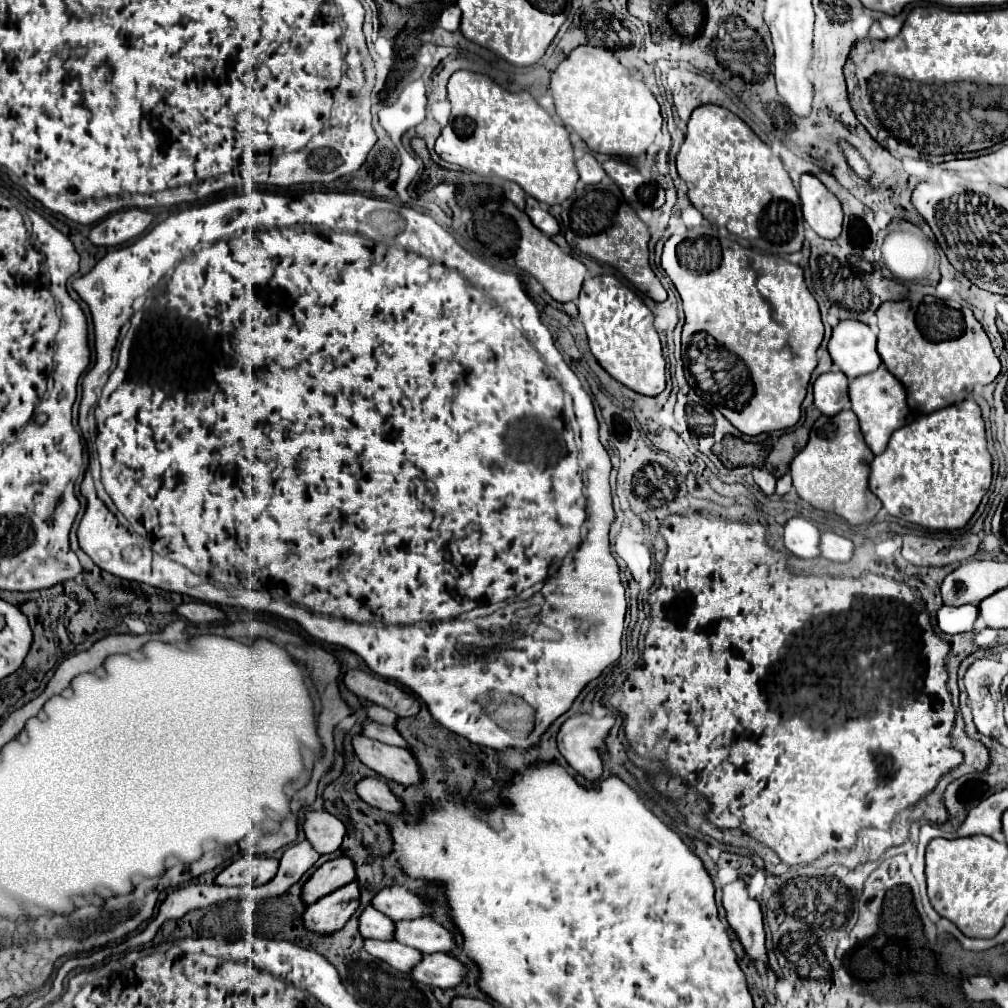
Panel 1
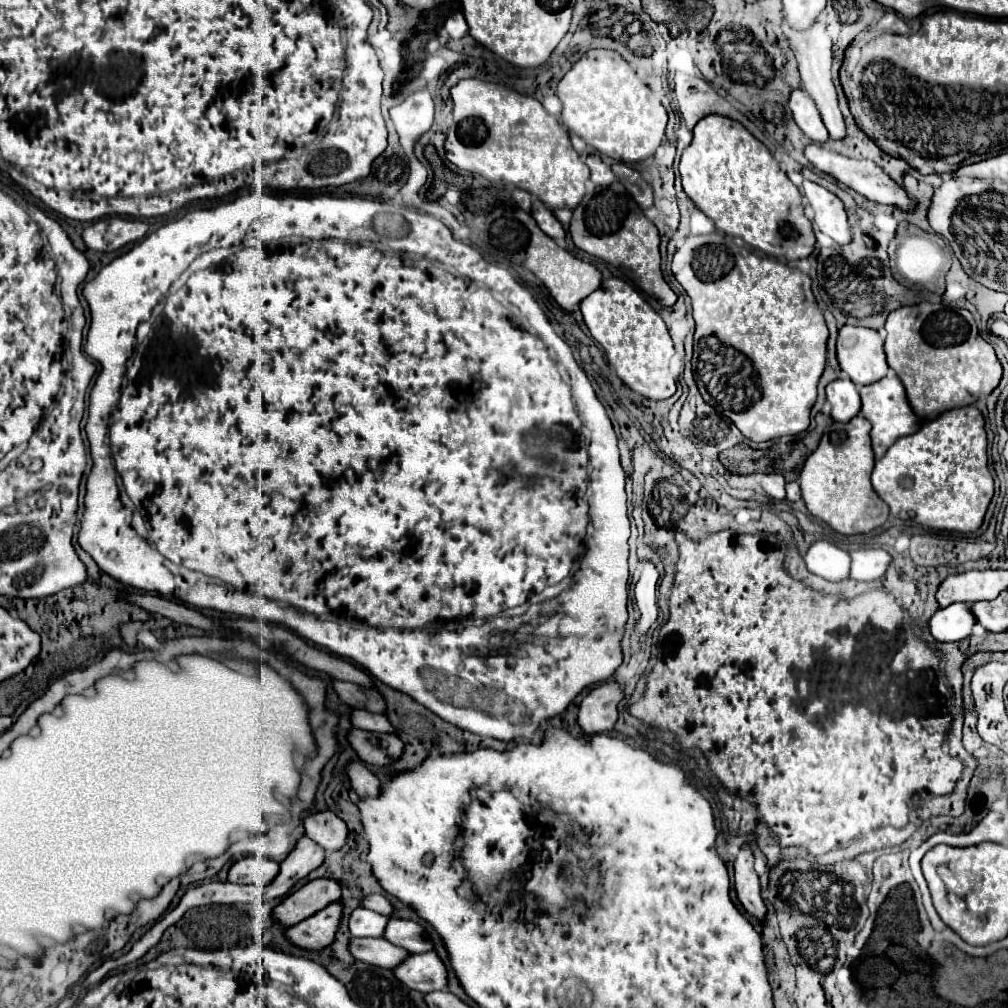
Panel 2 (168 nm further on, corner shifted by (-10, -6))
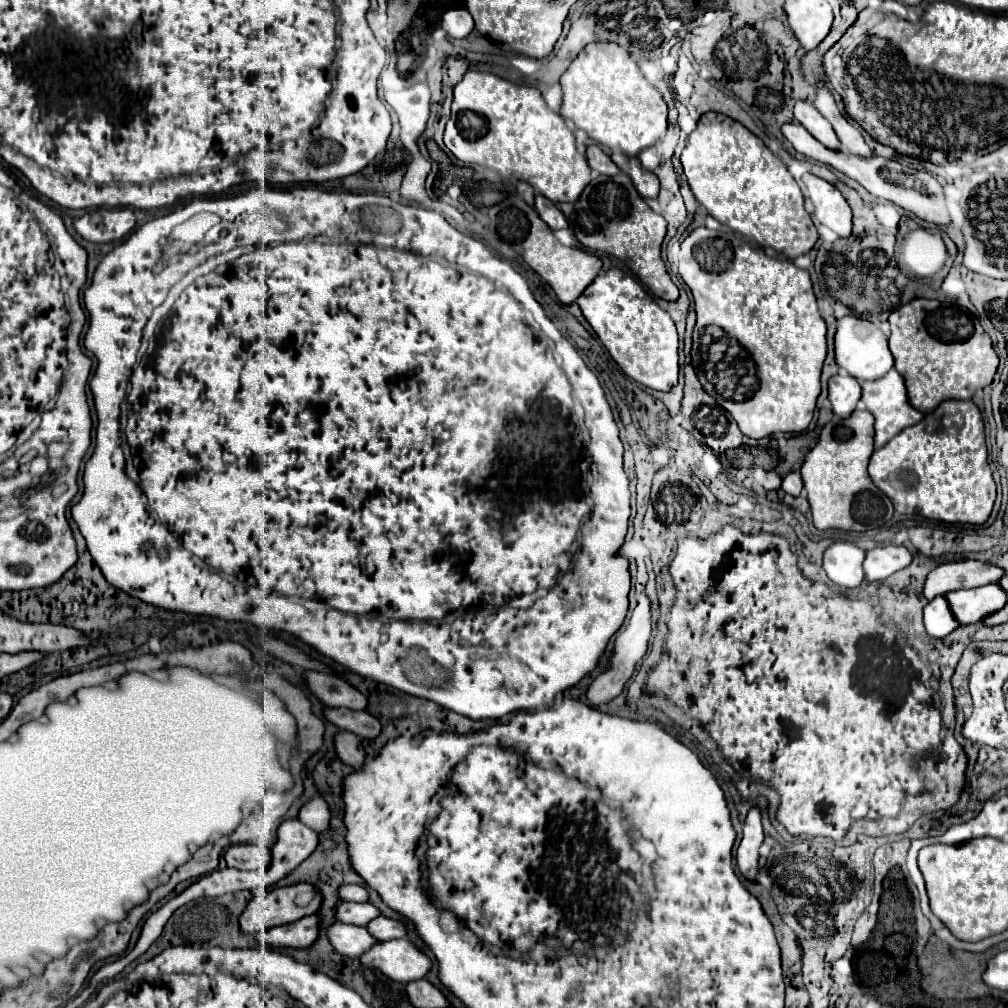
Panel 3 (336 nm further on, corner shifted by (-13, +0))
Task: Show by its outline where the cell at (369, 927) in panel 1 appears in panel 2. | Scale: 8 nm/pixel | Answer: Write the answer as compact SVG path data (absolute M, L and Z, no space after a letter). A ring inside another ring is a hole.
M359 907L349 917L349 929L353 937L383 937L387 927L387 917L371 913L365 907Z

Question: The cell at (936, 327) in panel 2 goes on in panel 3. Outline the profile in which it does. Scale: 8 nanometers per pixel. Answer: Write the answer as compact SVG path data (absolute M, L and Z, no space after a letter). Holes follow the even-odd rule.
M912 299L910 303L896 309L888 321L892 329L888 343L896 361L896 371L900 371L904 377L908 401L924 415L932 413L946 399L970 399L976 389L984 389L992 383L998 367L998 355L994 353L990 337L984 333L974 315L968 315L960 307L946 307L940 301Z

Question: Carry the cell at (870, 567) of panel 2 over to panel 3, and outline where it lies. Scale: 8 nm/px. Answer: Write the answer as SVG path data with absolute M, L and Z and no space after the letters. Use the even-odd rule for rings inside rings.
M880 545L866 553L864 571L868 581L888 579L892 573L906 569L914 559L914 553L904 545Z

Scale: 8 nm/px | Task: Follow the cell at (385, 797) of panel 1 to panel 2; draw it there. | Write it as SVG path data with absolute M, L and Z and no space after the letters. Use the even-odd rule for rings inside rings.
M351 763L347 767L351 785L355 793L365 799L365 797L379 797L381 795L381 781L363 765L363 763Z

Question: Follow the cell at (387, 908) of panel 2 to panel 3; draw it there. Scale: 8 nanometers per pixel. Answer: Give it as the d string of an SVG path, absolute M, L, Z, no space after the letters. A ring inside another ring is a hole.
M342 885L338 889L338 897L342 901L356 901L356 903L364 903L368 901L368 891L360 885Z

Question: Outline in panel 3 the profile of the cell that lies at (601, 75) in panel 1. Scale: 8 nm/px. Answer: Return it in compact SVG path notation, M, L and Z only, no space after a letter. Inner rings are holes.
M616 43L586 45L560 77L560 85L564 95L560 115L572 119L594 141L610 149L620 147L630 157L656 145L668 127L668 109L662 95L646 81L628 51Z

